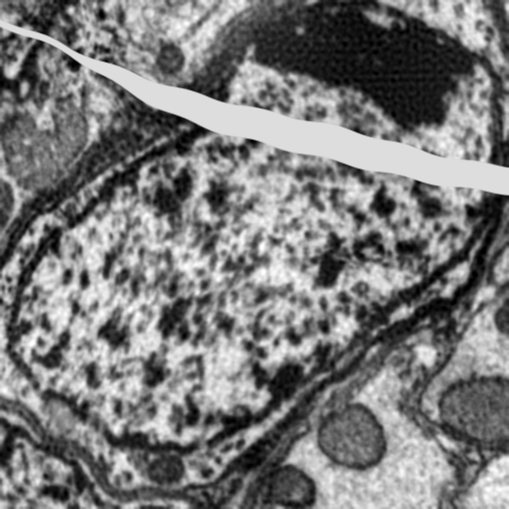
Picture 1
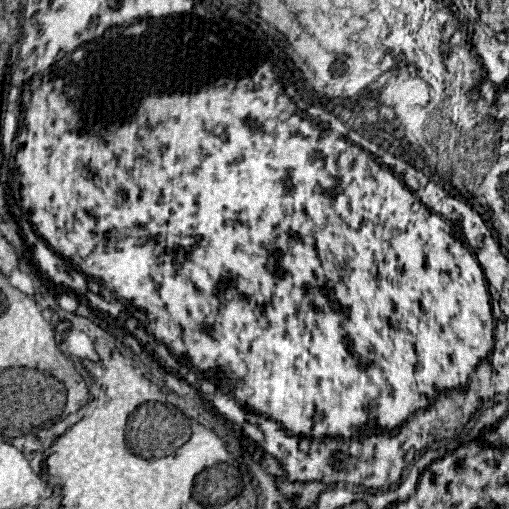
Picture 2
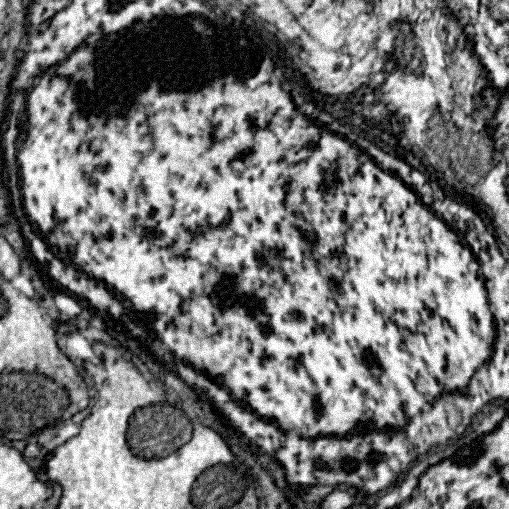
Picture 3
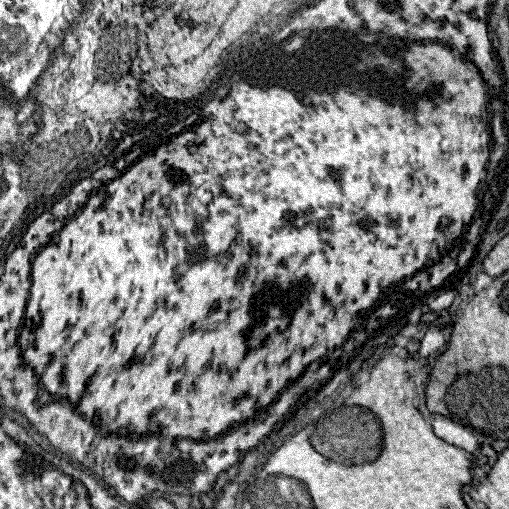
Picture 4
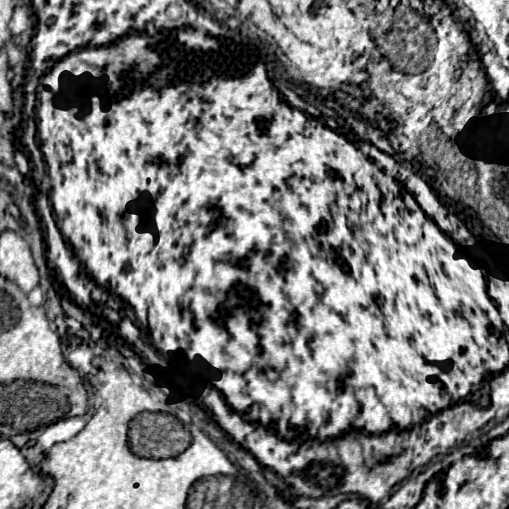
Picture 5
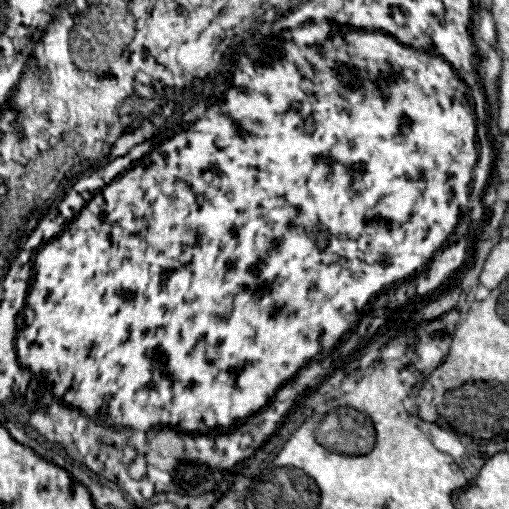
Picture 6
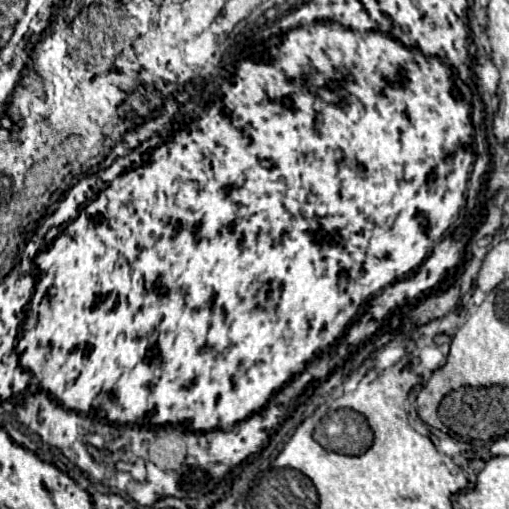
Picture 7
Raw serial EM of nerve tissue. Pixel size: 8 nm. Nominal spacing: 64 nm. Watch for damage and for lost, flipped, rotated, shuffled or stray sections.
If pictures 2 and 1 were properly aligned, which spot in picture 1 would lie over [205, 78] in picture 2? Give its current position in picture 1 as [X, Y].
[306, 67]

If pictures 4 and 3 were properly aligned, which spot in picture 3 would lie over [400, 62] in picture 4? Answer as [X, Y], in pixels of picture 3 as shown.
[110, 63]

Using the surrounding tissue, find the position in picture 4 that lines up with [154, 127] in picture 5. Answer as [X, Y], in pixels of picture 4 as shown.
[353, 132]

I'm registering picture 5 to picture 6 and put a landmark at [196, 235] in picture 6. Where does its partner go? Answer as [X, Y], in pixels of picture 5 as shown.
[319, 226]

